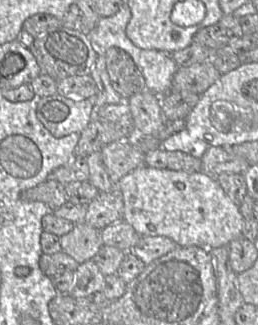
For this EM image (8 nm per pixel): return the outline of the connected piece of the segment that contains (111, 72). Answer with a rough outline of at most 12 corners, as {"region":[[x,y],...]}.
{"region":[[124,50],[103,53],[122,100],[146,90],[138,66]]}

